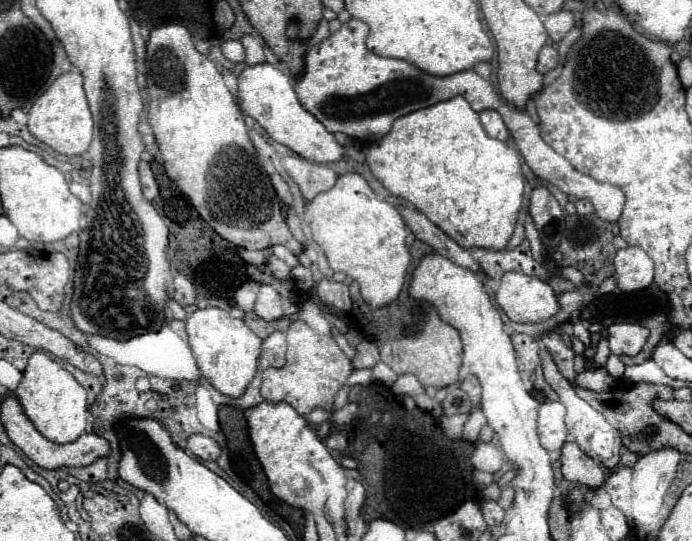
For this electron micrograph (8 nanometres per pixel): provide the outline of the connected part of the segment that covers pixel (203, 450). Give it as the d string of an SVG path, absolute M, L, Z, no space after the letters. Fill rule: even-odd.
M202 434L190 436L186 450L192 452L196 458L200 458L200 460L210 460L210 462L220 456L220 446L218 446L212 438L202 436Z

